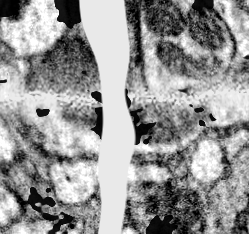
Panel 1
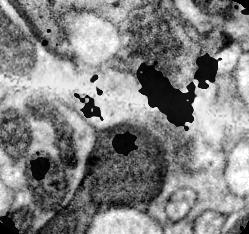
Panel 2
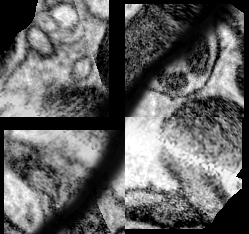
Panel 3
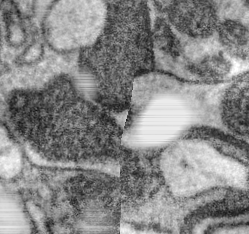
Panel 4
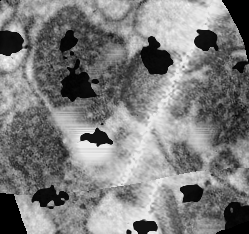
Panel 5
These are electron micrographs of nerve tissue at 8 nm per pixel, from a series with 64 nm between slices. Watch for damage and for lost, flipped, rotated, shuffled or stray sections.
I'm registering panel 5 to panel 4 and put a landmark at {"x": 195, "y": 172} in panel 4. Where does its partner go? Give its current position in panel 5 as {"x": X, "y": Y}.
{"x": 122, "y": 225}

